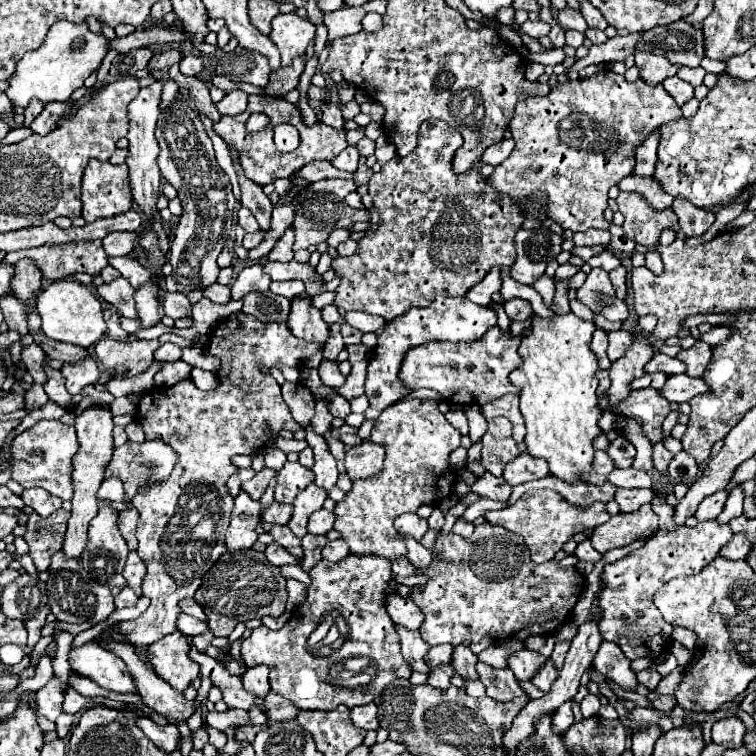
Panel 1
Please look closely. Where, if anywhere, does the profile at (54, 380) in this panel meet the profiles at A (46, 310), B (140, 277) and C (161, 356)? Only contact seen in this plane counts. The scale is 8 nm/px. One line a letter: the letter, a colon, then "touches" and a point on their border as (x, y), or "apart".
A: apart
B: apart
C: apart

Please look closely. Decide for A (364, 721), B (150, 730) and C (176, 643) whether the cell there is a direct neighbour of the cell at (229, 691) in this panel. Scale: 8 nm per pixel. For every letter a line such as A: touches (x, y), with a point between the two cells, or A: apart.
A: apart
B: apart
C: touches (194, 660)

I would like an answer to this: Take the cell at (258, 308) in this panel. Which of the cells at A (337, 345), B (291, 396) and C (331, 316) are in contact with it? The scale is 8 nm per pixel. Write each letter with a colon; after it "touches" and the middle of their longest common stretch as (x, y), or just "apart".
A: apart
B: apart
C: apart

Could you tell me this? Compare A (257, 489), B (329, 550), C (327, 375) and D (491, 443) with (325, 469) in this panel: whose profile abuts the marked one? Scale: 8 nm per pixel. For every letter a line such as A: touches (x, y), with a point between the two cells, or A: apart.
A: apart
B: apart
C: apart
D: apart

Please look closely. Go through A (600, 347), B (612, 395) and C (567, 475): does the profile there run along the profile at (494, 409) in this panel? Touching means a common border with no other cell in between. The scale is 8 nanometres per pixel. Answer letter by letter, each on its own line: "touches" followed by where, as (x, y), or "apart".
A: apart
B: apart
C: touches (522, 416)

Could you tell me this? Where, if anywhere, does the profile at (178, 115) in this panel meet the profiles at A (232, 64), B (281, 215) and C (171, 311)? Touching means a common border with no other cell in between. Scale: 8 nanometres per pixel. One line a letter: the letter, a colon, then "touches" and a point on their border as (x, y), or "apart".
A: apart
B: apart
C: touches (176, 291)

